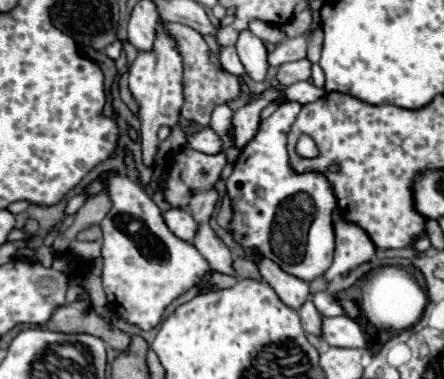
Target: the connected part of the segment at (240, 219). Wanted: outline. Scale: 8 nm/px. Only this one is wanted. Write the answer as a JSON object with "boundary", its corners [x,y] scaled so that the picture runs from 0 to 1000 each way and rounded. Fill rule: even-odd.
{"boundary":[[[642,266],[624,282],[615,303],[588,319],[579,356],[543,393],[543,409],[525,441],[520,467],[511,472],[511,509],[525,536],[525,573],[511,594],[511,615],[552,662],[552,683],[579,689],[583,673],[610,683],[624,694],[642,720],[678,736],[678,741],[705,741],[723,731],[750,694],[750,594],[745,594],[745,557],[759,546],[759,525],[745,504],[745,488],[732,467],[718,467],[709,456],[696,462],[669,462],[651,441],[651,409],[646,409],[646,351],[669,314],[678,293],[673,272]]]}

